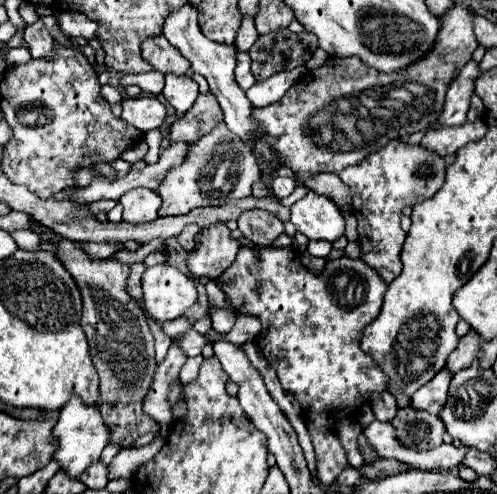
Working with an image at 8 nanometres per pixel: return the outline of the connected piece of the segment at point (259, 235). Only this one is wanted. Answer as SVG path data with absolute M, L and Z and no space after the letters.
M248 210L238 218L238 230L250 242L270 246L284 232L284 224L266 210Z

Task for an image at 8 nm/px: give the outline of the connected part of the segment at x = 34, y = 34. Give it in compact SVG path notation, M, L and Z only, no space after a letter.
M44 26L40 30L24 30L24 42L28 44L32 58L52 56L52 36Z

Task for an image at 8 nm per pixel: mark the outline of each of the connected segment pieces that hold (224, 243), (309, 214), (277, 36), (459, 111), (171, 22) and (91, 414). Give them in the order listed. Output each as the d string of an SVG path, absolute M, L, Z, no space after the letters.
M214 224L202 230L200 246L186 256L186 266L192 276L216 280L236 258L238 240L230 238L226 224Z
M308 192L302 200L290 206L290 222L310 240L334 242L344 234L344 218L336 204L326 196Z
M288 28L258 36L248 50L252 58L252 74L256 80L266 80L276 72L296 68L312 58L318 48L318 40L310 32L294 34Z
M470 60L460 74L452 80L448 94L446 94L446 104L442 110L442 116L436 120L432 128L442 128L442 126L460 126L466 122L466 114L470 108L470 98L474 94L474 84L476 76L480 74L478 62Z
M188 2L186 6L176 8L174 12L170 12L170 16L166 18L166 24L164 24L164 36L168 38L170 44L174 44L174 46L182 52L182 56L184 56L186 60L190 60L192 70L198 72L198 74L202 74L202 76L208 80L210 90L216 94L218 104L222 106L224 122L226 122L226 126L230 128L230 132L234 132L234 134L236 134L238 138L242 138L242 140L248 140L248 142L252 144L252 148L266 160L268 166L278 168L278 166L280 166L280 158L274 154L274 150L272 150L268 144L262 144L262 142L252 140L254 128L256 128L256 122L250 118L252 102L246 98L244 90L242 90L242 88L236 84L236 80L234 80L236 48L208 40L208 38L200 32L198 14L196 14L196 8L194 8L190 2Z
M72 396L72 400L60 410L52 440L56 442L56 452L52 458L60 464L60 470L66 472L70 478L78 478L92 462L100 458L100 452L108 444L108 428L100 418L98 408L84 406L78 396Z

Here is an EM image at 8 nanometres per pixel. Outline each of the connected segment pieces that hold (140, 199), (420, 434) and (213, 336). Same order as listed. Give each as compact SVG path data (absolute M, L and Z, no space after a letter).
M134 188L120 198L120 204L124 206L124 222L146 224L158 218L160 196L156 192L150 192L148 188Z
M414 406L400 408L392 420L392 426L396 430L398 442L406 448L418 448L420 452L426 452L442 444L442 420Z
M236 314L236 324L228 334L218 334L214 329L206 332L204 337L211 343L218 340L230 340L232 344L244 344L248 340L254 340L260 332L262 324L258 316L252 314Z

